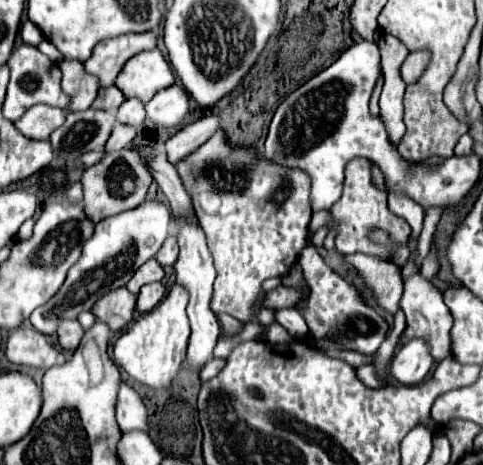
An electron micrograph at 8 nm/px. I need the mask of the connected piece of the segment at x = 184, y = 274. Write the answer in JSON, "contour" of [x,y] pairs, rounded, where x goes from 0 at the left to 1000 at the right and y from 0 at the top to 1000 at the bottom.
{"contour":[[[369,473],[369,525],[373,525],[373,551],[369,563],[360,568],[364,581],[364,611],[373,611],[377,619],[385,619],[385,628],[393,632],[389,645],[389,684],[393,684],[393,731],[389,731],[389,761],[385,761],[385,787],[393,800],[414,800],[427,778],[439,774],[439,757],[455,718],[455,701],[451,688],[443,680],[443,671],[435,667],[435,641],[439,641],[439,611],[447,598],[447,581],[439,568],[439,551],[431,542],[427,529],[427,512],[414,486],[389,482],[385,473]]]}

